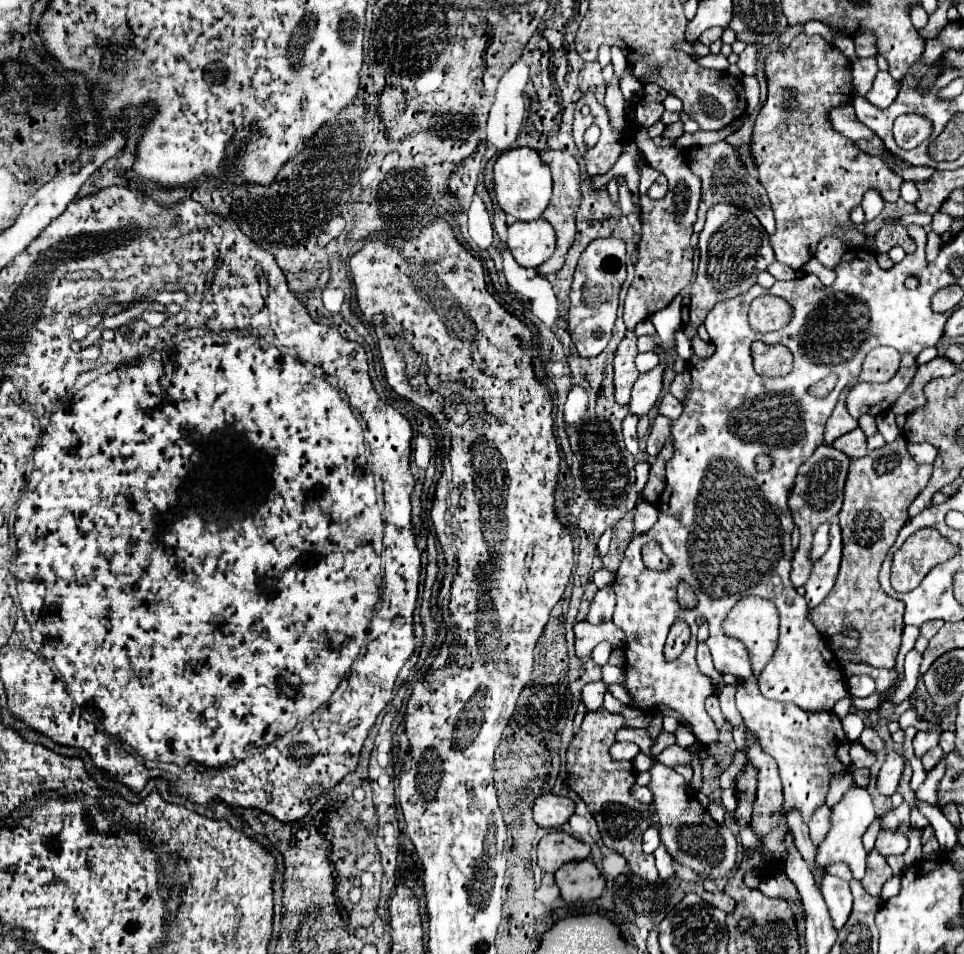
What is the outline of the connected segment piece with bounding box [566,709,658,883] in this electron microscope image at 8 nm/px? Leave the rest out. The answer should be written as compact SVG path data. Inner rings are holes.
M606 709L584 717L580 731L572 739L572 747L568 747L568 785L590 809L592 817L598 823L604 845L618 851L628 861L632 873L636 873L640 879L656 883L658 871L654 867L654 855L646 855L642 851L642 833L652 825L648 805L638 803L630 795L630 787L636 779L630 761L612 761L608 755L610 745L616 741L614 735L622 727L624 719L620 715L608 713Z

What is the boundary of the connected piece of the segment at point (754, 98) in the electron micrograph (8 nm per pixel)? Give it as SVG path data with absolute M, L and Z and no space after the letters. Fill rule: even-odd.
M744 75L742 77L744 89L746 89L746 99L748 99L748 113L752 113L758 105L758 97L760 97L760 85L758 79L754 75Z

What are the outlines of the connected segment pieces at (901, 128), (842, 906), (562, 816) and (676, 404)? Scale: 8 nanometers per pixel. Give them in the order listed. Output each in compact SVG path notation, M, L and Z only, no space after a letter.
M906 113L900 115L894 123L894 139L902 149L914 149L922 141L930 139L932 135L932 121L920 113Z
M826 873L822 879L822 897L830 909L834 927L840 929L852 911L852 893L848 881Z
M544 793L534 803L534 821L544 829L558 829L560 825L568 823L574 807L574 801L570 801L568 797Z
M664 395L662 403L660 403L660 413L674 421L682 413L682 403L676 397L672 397L672 395Z

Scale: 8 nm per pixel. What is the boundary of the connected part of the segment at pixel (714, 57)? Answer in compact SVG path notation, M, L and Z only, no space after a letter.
M721 53L719 54L708 54L706 57L700 57L696 59L696 63L700 67L706 67L706 69L720 69L720 71L726 71L728 69L728 59L724 57Z

